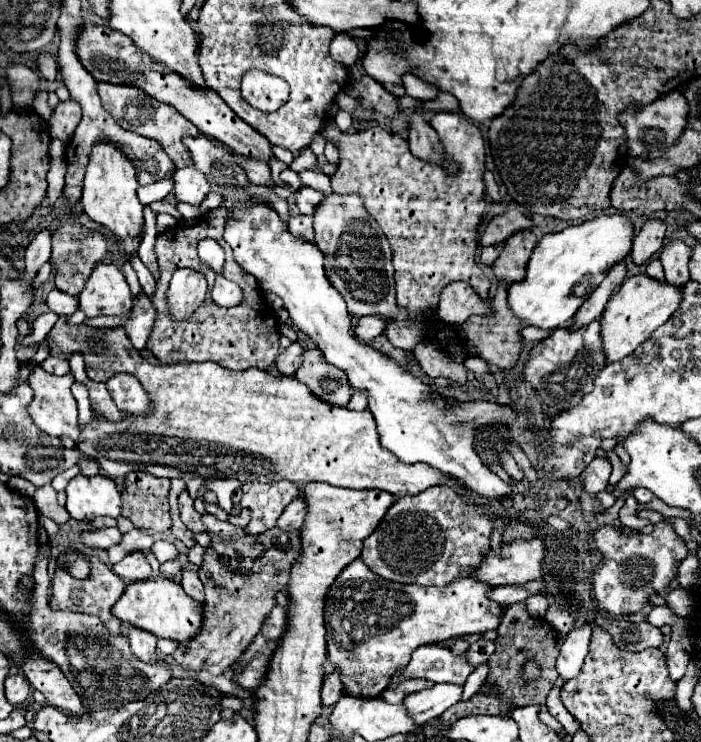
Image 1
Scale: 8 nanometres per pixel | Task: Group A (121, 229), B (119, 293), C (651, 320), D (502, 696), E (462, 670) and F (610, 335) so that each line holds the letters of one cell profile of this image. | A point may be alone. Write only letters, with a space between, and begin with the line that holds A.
A
B
C F
D
E

